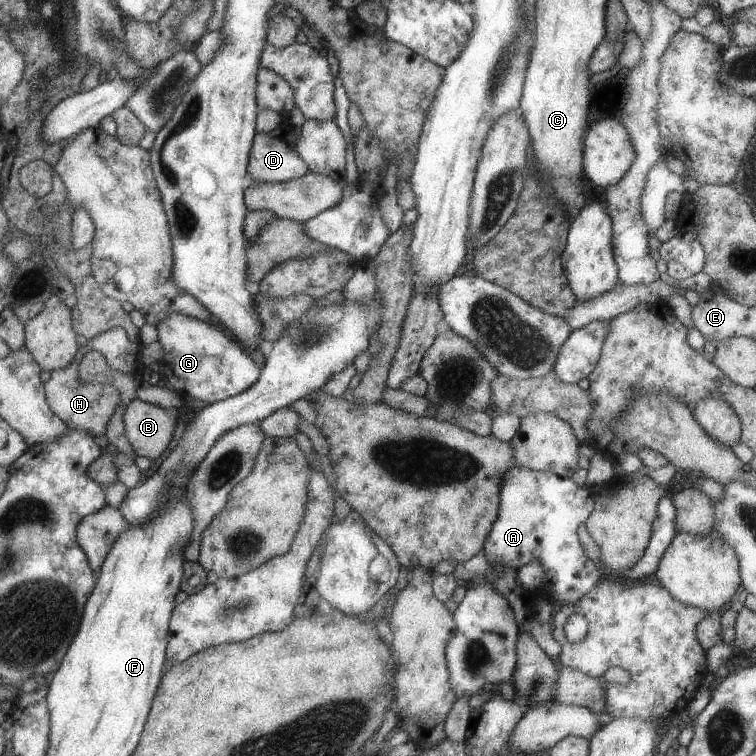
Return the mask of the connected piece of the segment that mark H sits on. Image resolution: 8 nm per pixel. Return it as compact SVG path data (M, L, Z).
M77 362L54 370L44 383L46 403L66 424L89 432L92 437L104 434L106 422L115 410L120 394L112 385L105 383L81 384L77 374Z

